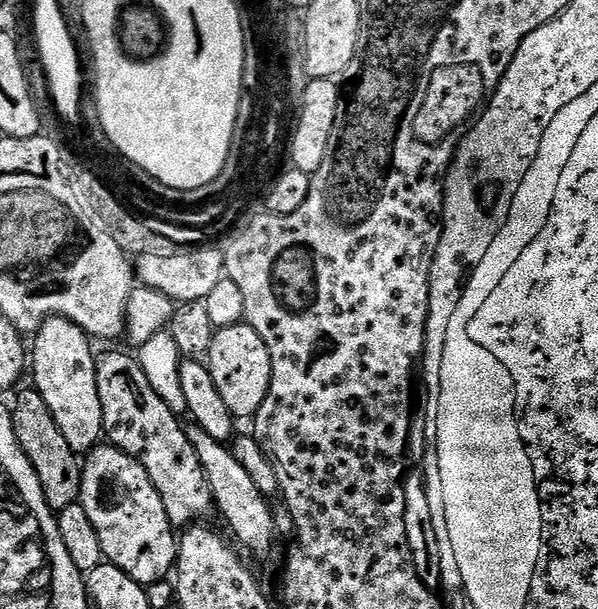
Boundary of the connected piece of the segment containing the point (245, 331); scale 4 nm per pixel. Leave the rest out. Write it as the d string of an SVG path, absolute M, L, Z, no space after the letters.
M247 322L219 329L214 338L214 346L210 346L208 351L206 363L214 378L214 386L218 386L218 394L222 394L222 402L226 402L233 417L255 417L262 402L268 397L272 373L268 347L266 342L262 342L260 333Z

